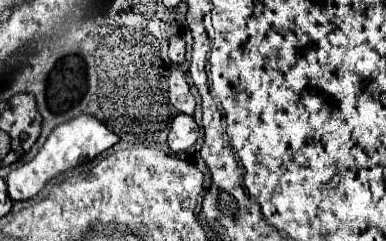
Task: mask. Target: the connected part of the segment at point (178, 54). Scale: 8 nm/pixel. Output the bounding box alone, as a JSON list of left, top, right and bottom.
[168,36,186,64]

